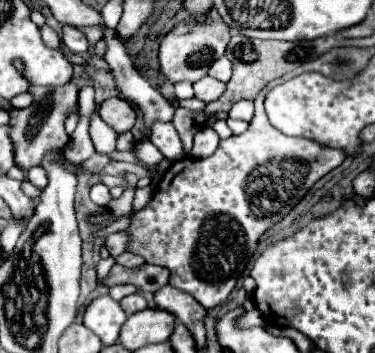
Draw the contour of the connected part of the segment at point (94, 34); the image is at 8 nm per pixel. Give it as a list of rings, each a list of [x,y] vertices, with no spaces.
[[[80,26],[78,30],[82,30],[82,32],[86,34],[86,38],[88,38],[88,42],[90,42],[90,52],[88,52],[88,54],[92,54],[94,44],[102,38],[102,30],[100,30],[98,26]]]

